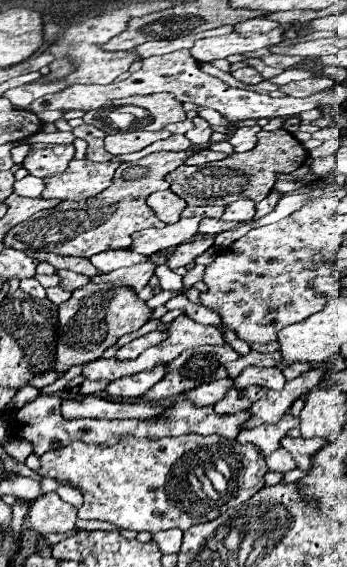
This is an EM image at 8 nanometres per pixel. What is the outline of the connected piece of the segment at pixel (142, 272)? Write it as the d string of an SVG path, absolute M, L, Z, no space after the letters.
M152 254L152 262L136 264L136 266L130 266L130 268L116 268L112 272L98 274L98 276L94 276L90 280L94 284L108 282L108 284L114 284L114 286L128 286L134 292L140 292L146 286L148 278L154 274L154 264L164 264L164 262L166 262L164 254Z

